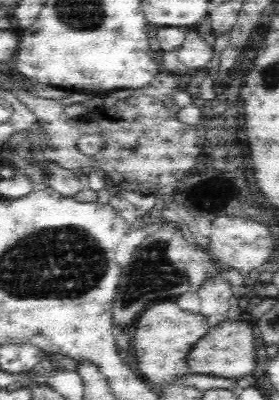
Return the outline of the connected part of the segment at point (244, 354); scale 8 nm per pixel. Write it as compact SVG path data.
M227 319L224 324L212 328L206 336L202 336L202 340L198 340L198 344L194 344L194 348L190 350L188 358L186 358L186 366L190 370L190 374L210 374L218 378L226 378L235 380L250 374L255 367L256 362L256 344L254 338L257 332L250 326L250 321L233 321Z

